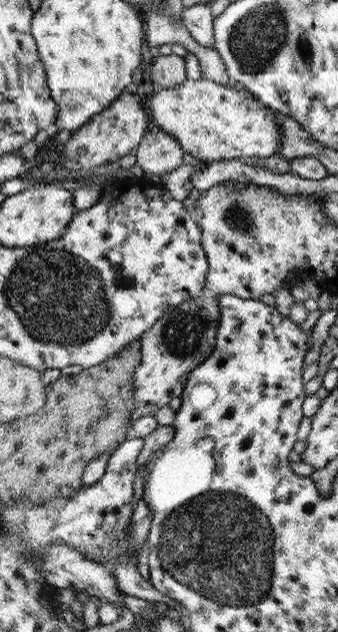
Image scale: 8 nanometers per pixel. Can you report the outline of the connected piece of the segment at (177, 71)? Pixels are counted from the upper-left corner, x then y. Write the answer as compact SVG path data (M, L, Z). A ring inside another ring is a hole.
M165 50L155 58L151 77L156 87L173 88L184 83L187 80L185 59Z

